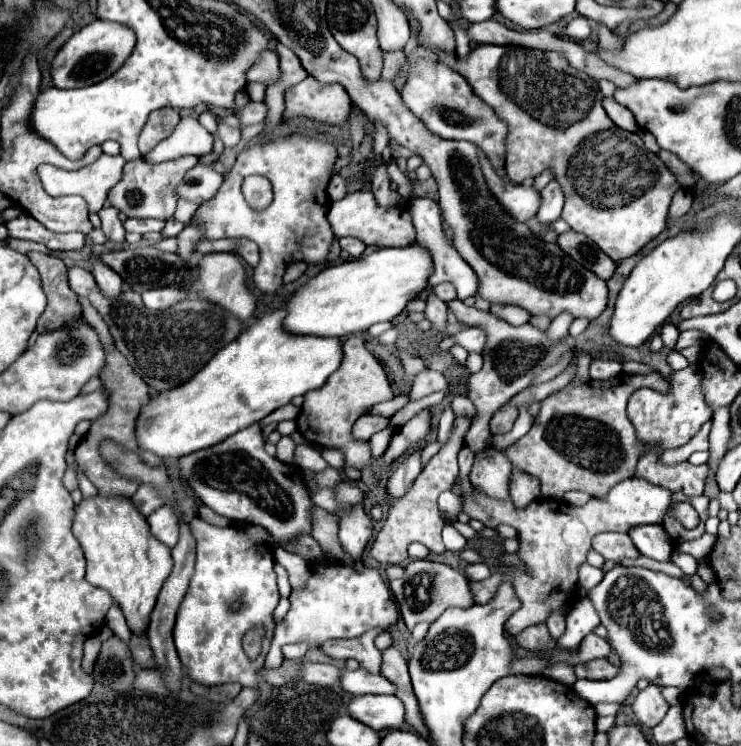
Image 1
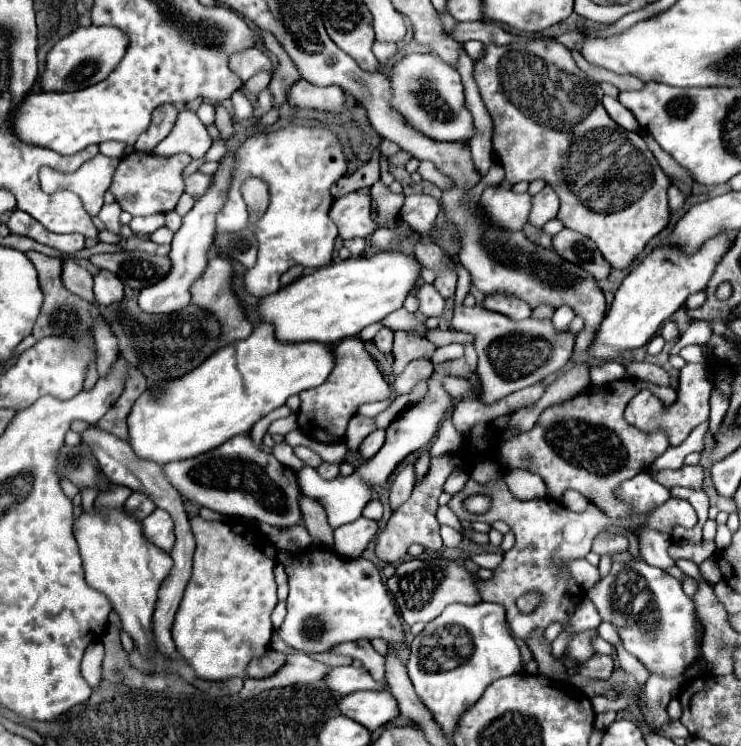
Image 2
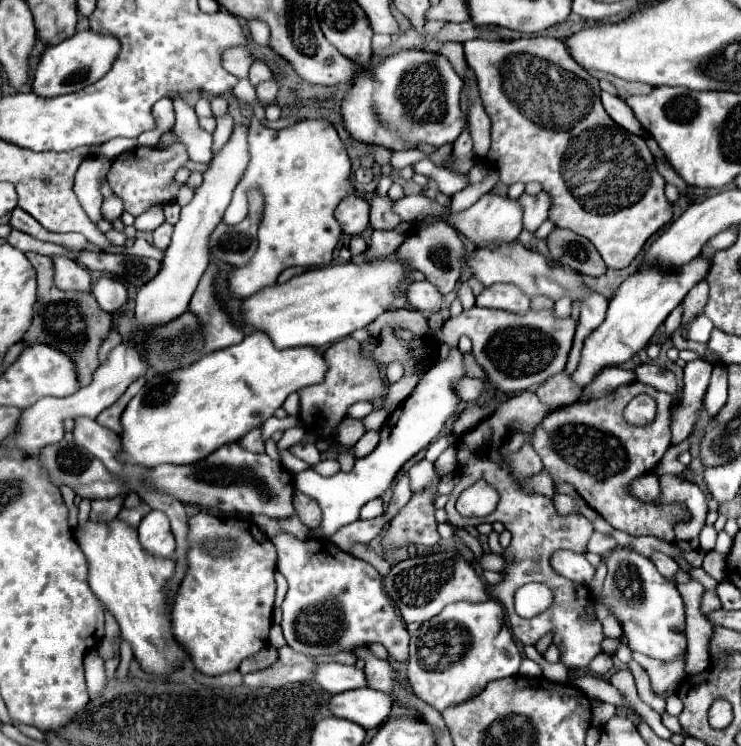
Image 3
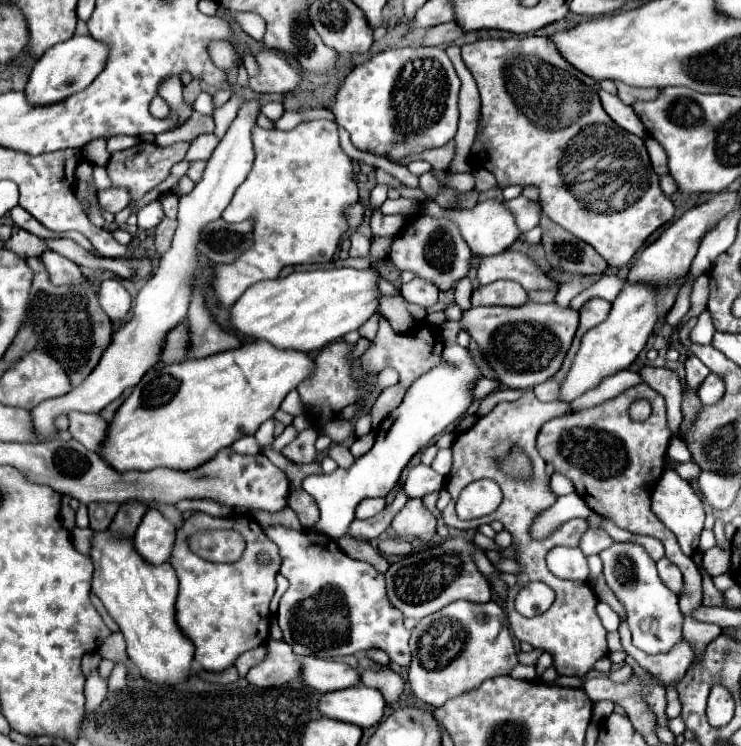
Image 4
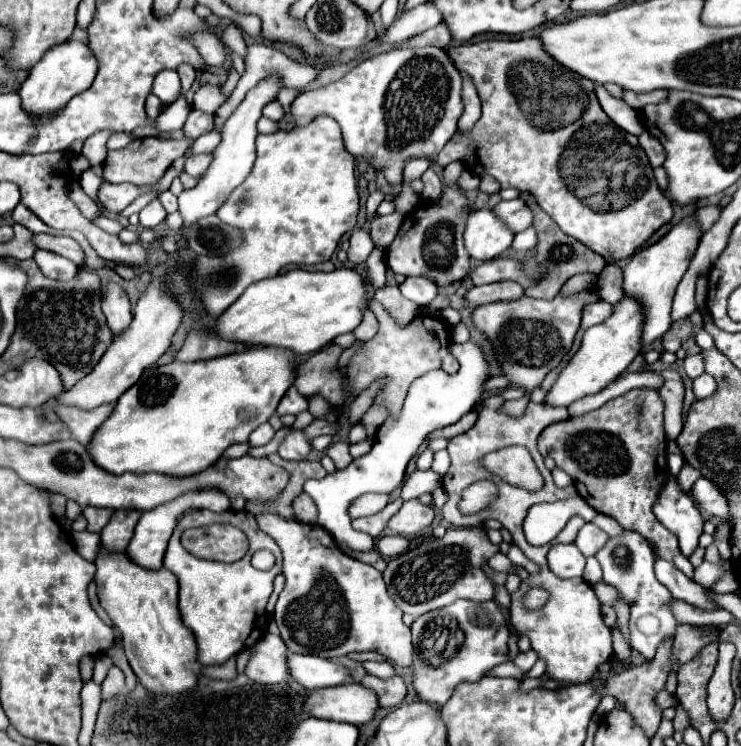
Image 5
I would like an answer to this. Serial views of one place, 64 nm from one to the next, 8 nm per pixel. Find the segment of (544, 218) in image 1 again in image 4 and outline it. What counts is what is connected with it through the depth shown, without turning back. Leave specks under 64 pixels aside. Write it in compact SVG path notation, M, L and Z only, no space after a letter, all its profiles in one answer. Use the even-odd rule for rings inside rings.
M518 196L508 202L508 208L512 208L512 212L516 212L516 224L518 224L520 232L528 232L540 224L540 214L542 214L540 202L532 202L526 196Z

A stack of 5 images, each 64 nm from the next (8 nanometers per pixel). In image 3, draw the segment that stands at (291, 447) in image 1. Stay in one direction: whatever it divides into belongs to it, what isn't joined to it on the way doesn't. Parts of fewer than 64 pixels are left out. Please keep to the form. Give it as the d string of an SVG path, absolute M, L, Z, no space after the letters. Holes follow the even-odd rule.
M288 449L280 451L279 454L281 457L282 465L293 474L297 474L309 467L308 464L306 464L304 461L291 454Z

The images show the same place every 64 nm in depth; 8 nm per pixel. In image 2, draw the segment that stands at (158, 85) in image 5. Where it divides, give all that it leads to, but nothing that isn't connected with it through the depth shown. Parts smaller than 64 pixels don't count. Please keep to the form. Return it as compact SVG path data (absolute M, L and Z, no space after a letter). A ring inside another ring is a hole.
M180 110L174 130L152 150L152 154L154 156L174 156L174 154L184 152L184 154L190 154L192 158L202 158L210 146L212 146L212 138L210 138L206 126L198 120L198 116L192 110Z

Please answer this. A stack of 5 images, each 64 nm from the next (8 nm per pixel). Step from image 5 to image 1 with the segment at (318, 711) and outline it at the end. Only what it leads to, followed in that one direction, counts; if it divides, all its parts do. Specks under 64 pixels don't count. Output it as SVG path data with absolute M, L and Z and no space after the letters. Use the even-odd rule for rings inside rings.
M354 696L348 712L376 730L396 730L404 722L404 704L396 696Z

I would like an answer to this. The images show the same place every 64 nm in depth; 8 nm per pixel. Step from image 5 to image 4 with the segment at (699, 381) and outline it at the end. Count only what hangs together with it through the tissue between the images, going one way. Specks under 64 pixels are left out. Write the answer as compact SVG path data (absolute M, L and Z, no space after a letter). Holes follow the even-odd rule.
M710 374L708 380L704 380L704 384L700 386L698 398L704 406L712 406L720 400L720 396L724 396L724 380L718 374Z

